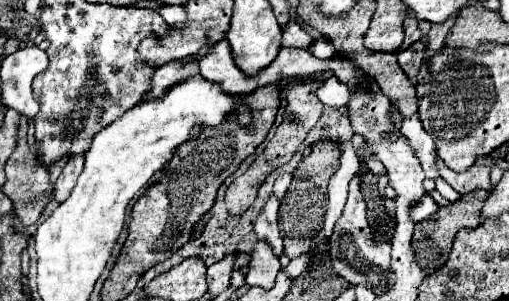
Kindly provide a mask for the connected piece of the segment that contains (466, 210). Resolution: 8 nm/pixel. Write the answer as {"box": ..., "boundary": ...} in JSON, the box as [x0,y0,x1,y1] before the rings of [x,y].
{"box":[412,193,486,275],"boundary":[[[468,193],[468,195],[462,195],[460,201],[456,203],[450,203],[446,207],[440,207],[438,213],[430,219],[424,219],[416,225],[416,231],[412,235],[412,249],[414,249],[414,255],[416,255],[416,263],[420,265],[420,269],[426,273],[426,275],[432,275],[434,271],[438,271],[446,259],[448,259],[448,253],[452,249],[452,241],[456,237],[456,233],[464,227],[478,227],[482,217],[480,217],[480,207],[484,203],[486,197],[478,197],[478,193]]]}

